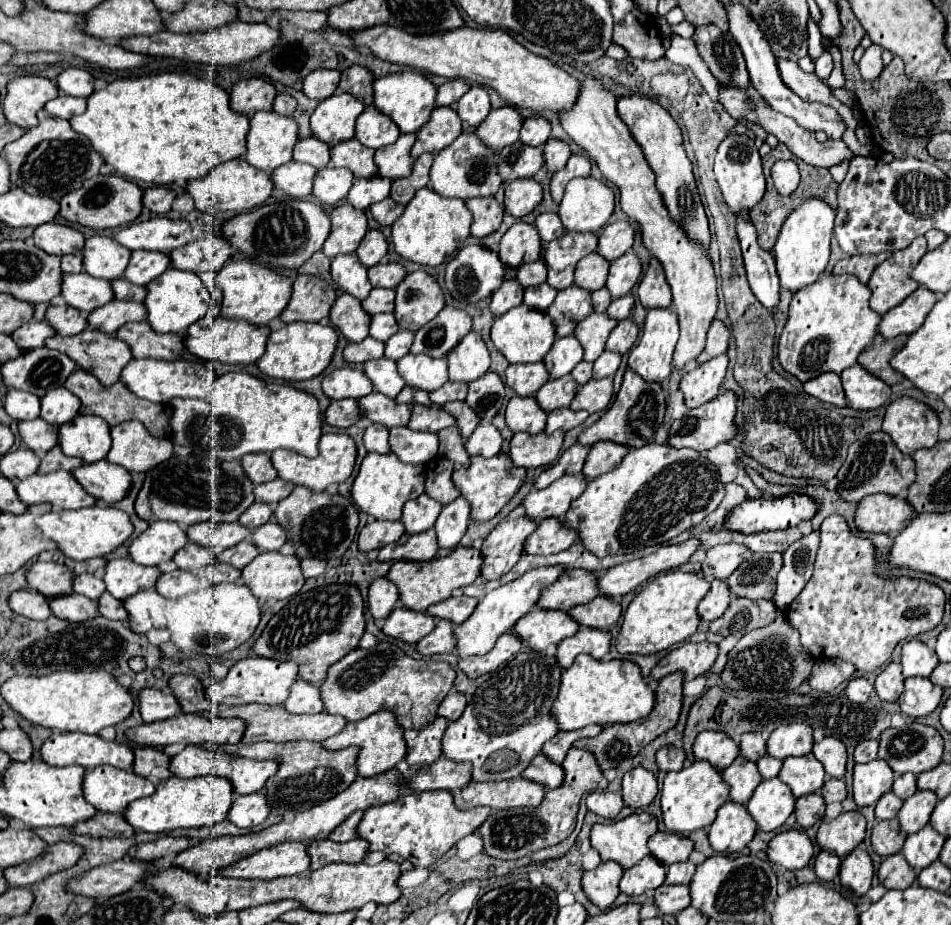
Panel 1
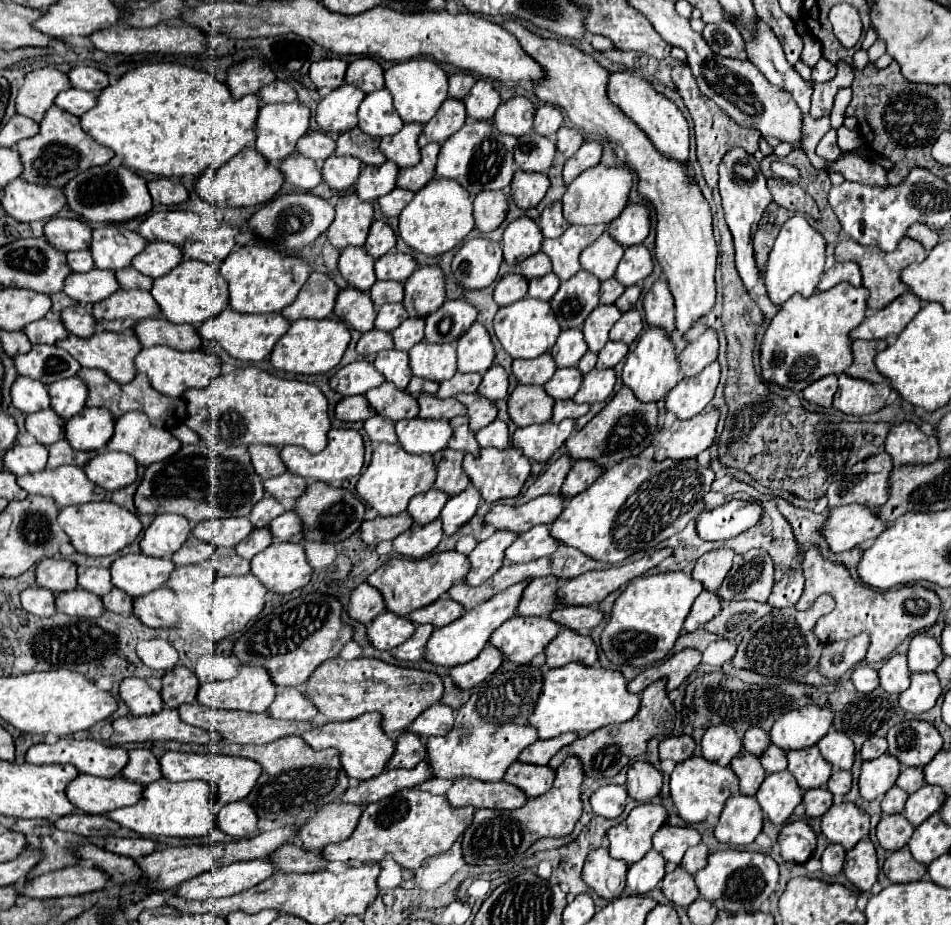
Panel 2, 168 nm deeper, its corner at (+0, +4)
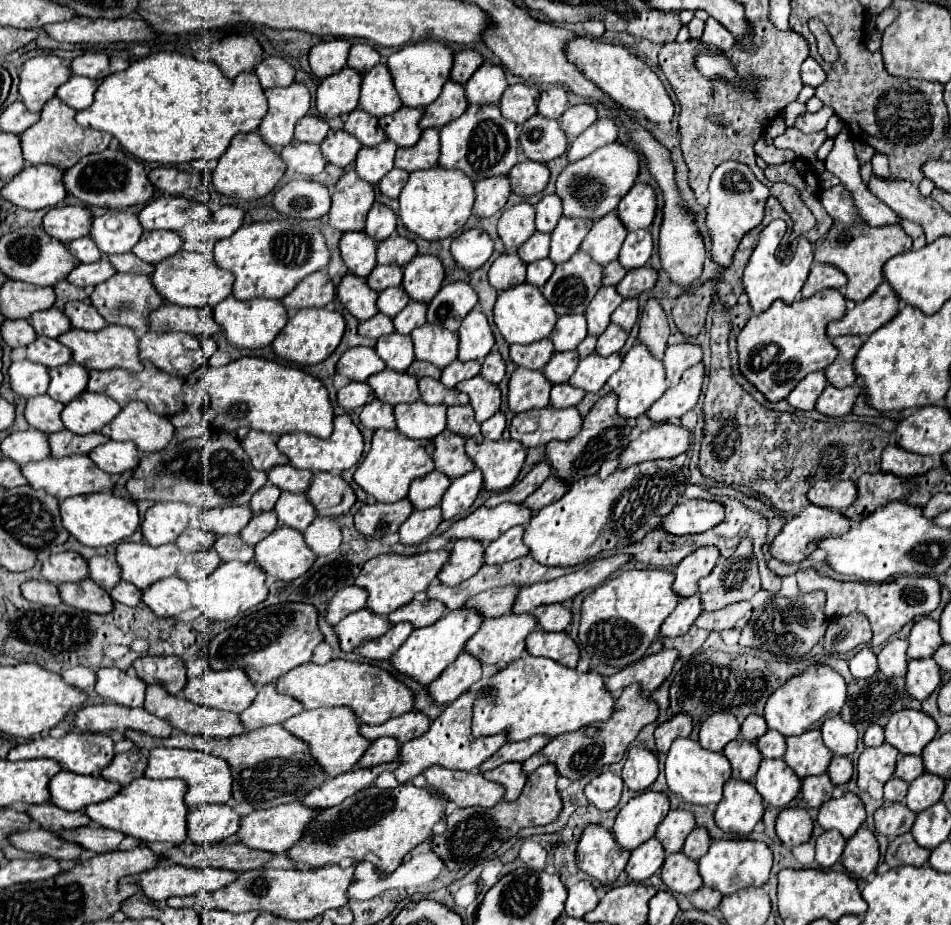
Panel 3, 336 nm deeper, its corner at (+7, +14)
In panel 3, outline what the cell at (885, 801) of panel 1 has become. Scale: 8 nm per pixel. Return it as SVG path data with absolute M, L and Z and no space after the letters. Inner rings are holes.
M891 778L885 784L885 802L903 802L907 796L907 790L909 790L907 782L903 782L899 778Z

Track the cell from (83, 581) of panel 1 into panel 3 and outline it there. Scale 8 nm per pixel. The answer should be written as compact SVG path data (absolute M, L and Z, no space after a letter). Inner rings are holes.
M93 556L89 560L89 572L91 572L91 580L105 590L111 590L115 584L123 580L119 564L105 556Z

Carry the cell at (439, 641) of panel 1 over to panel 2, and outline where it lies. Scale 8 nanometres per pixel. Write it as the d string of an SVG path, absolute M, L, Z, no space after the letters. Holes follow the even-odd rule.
M422 624L416 628L414 636L410 640L406 640L404 644L400 644L398 648L392 650L392 654L398 660L406 660L406 662L418 662L424 658L424 650L426 650L426 642L430 640L430 634L434 632L434 626L430 624Z

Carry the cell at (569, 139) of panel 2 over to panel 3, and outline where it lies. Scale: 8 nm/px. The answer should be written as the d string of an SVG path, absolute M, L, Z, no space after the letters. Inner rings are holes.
M577 104L577 106L571 106L563 112L561 128L569 136L569 140L575 140L595 120L597 120L597 108L593 104Z

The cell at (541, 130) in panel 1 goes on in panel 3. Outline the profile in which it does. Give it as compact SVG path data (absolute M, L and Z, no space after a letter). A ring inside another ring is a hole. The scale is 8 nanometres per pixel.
M553 86L541 92L539 114L545 118L561 118L563 110L567 110L567 90L561 86Z

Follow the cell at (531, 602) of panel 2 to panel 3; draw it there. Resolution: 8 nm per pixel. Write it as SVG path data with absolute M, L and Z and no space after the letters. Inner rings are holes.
M515 586L493 588L493 590L481 592L479 596L473 596L471 600L467 600L467 604L463 608L479 612L483 618L499 618L499 616L511 612L517 592L519 592L519 588L515 588Z

